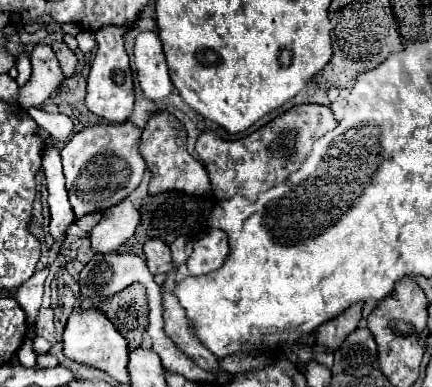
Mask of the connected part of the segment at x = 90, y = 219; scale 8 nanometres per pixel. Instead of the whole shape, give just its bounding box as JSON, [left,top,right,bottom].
[75,212,101,232]

